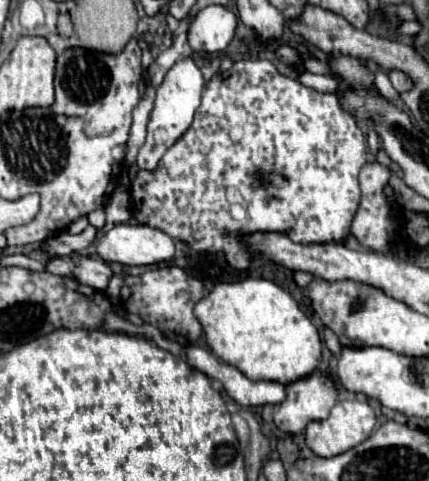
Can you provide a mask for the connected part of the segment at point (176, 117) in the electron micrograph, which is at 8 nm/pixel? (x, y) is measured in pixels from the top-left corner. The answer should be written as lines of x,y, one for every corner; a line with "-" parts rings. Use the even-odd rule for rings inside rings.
179,59
165,75
163,83
157,87
157,97
155,97
155,107
151,111
151,119
147,125
147,141
139,149
137,155
137,167
139,169
155,169
163,153
189,129
195,109
199,107
201,101
201,91
205,87
205,79
201,75
201,69
193,63
193,59

